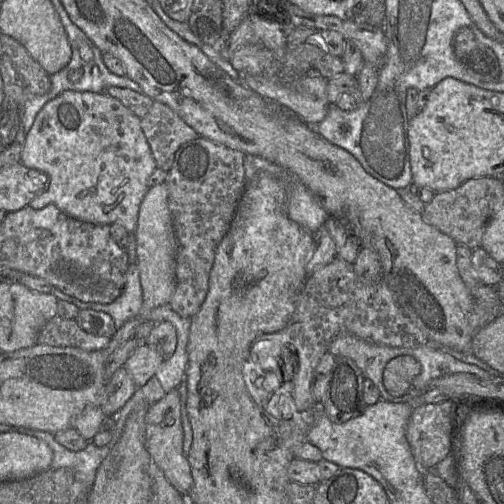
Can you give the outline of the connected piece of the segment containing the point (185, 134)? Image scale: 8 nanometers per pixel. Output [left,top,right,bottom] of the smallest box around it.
[140,101,199,171]

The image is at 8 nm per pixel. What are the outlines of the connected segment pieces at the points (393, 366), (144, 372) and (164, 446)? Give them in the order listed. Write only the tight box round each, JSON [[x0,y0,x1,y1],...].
[[383,355,421,397],[124,344,164,387],[145,389,193,495]]

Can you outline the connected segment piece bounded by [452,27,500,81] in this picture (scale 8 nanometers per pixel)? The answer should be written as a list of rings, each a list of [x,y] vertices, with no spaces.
[[[462,27],[453,37],[456,59],[486,81],[498,79],[500,68],[494,52],[480,43],[468,27]]]

